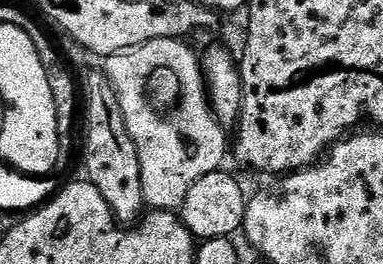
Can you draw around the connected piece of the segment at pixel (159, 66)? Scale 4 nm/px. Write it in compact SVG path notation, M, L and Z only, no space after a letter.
M184 39L148 40L143 46L120 52L104 61L104 75L117 93L117 104L139 154L145 202L153 210L180 209L187 190L191 190L199 178L218 171L224 165L221 163L227 160L226 129L209 107L205 74L198 53L193 53L185 44L188 43Z

